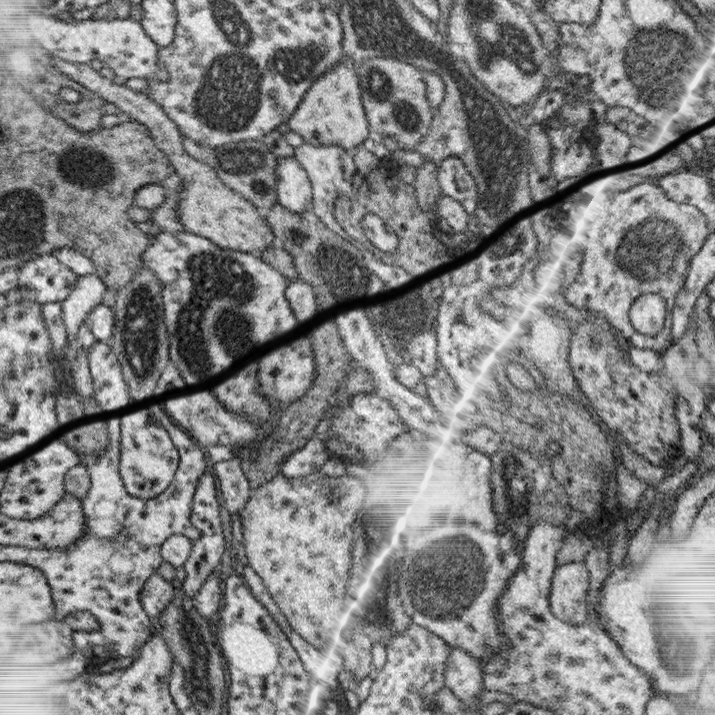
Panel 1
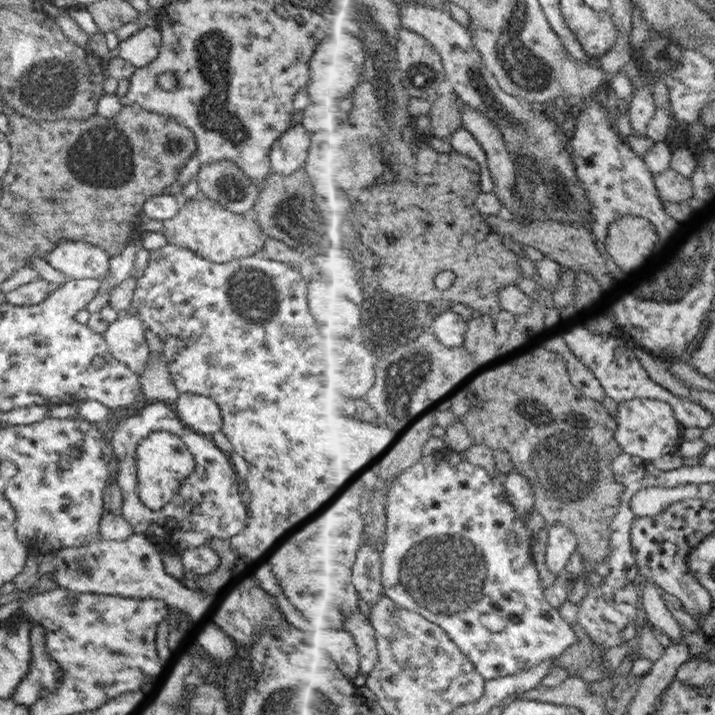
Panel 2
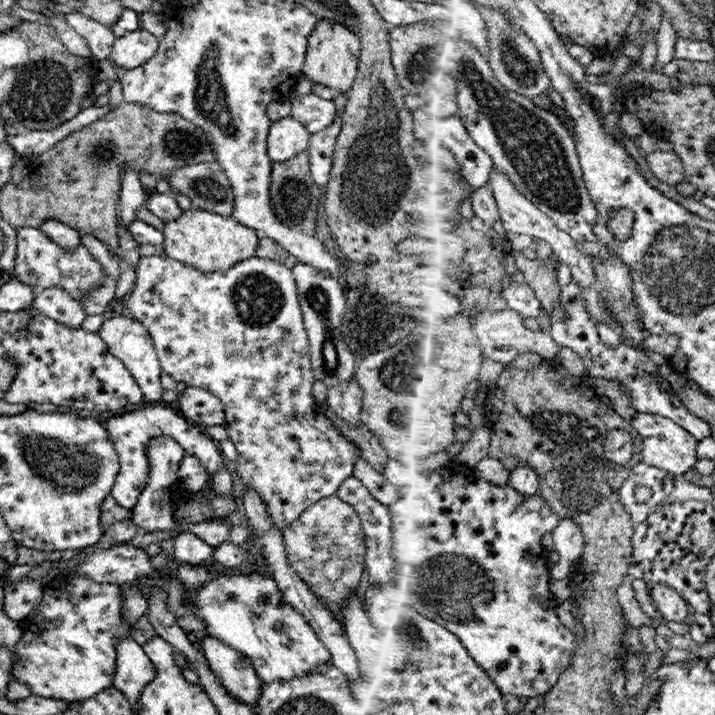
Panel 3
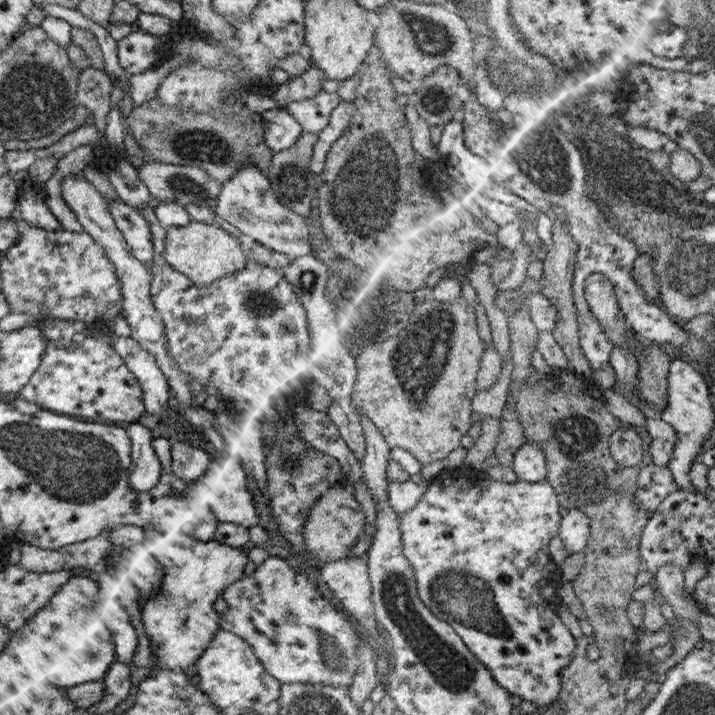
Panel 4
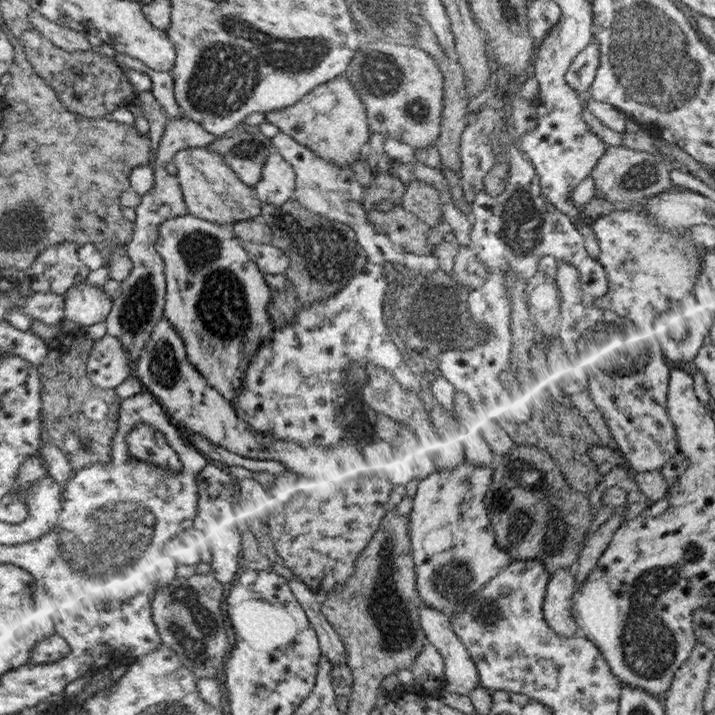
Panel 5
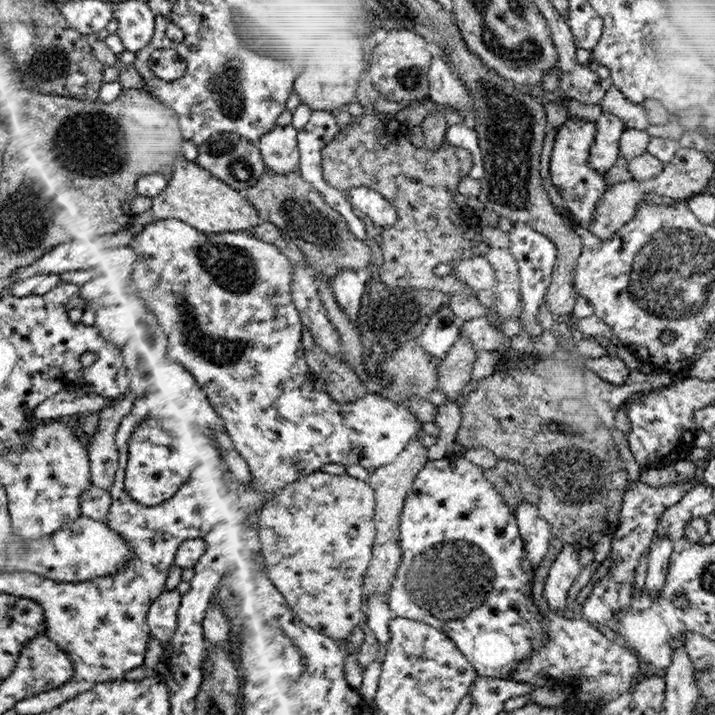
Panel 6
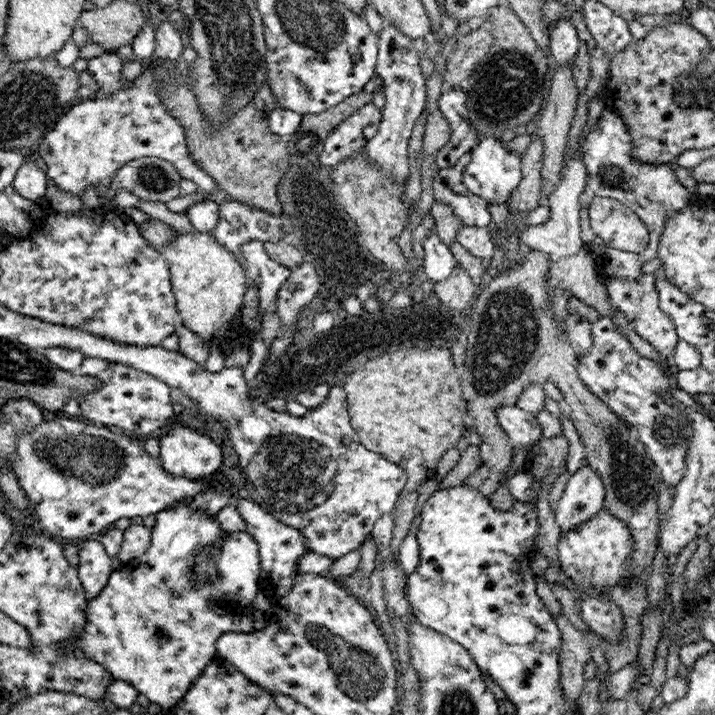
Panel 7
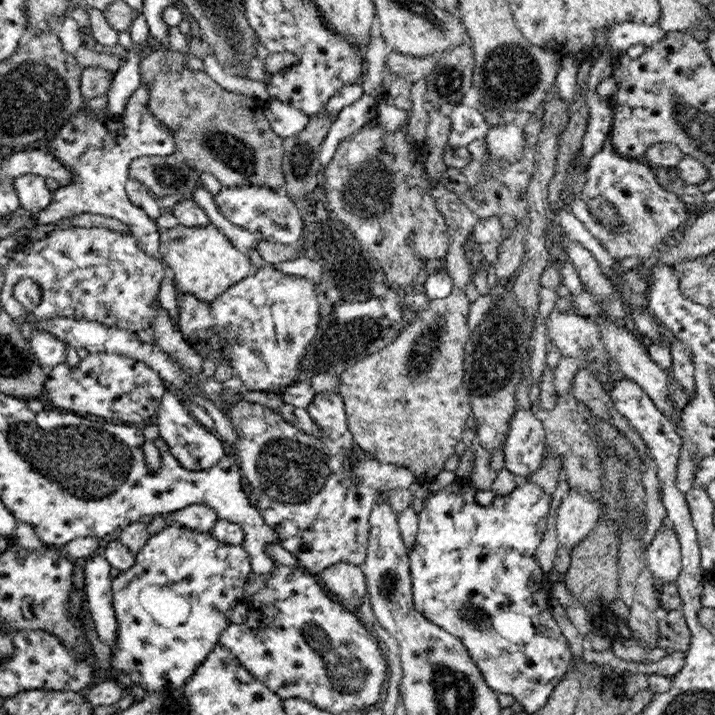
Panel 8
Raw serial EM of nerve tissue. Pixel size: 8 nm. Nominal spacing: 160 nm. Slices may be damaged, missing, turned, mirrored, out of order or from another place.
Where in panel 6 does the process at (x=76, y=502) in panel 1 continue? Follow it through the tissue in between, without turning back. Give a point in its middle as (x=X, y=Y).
(x=87, y=550)

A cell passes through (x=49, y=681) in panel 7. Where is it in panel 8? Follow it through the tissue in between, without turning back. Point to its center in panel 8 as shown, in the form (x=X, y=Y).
(x=27, y=590)

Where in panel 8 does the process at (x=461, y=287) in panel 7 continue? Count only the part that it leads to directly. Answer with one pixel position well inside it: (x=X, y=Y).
(x=408, y=406)

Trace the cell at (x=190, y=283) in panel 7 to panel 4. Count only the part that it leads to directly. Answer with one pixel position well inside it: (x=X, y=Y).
(x=204, y=251)

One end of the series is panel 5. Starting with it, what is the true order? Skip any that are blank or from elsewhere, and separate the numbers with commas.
5, 1, 6, 2, 3, 4, 8, 7

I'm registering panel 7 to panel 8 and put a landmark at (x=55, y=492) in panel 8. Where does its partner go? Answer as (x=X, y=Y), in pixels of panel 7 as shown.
(x=55, y=492)

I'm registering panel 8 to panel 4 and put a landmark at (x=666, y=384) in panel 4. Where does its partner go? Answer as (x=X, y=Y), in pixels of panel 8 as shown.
(x=661, y=389)

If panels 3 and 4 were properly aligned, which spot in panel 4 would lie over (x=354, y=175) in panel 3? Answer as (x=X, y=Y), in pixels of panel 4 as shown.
(x=350, y=174)

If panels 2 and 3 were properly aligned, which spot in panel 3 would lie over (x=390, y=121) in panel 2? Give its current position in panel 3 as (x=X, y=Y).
(x=384, y=127)

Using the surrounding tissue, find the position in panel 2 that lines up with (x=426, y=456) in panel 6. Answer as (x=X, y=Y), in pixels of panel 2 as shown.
(x=420, y=447)

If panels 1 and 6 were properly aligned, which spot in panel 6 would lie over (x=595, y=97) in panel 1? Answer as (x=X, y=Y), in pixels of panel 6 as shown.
(x=596, y=75)

